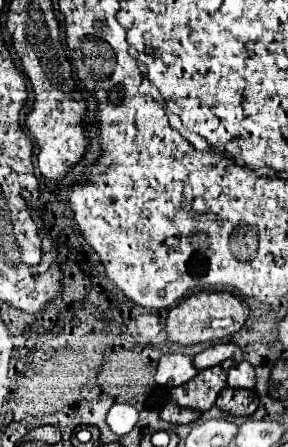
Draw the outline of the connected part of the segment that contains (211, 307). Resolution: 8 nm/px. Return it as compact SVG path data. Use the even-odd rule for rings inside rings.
M196 293L186 297L180 305L176 305L166 319L166 333L168 339L178 343L178 345L196 345L196 343L208 343L216 339L221 339L227 335L236 333L248 317L248 307L234 295L230 293Z

